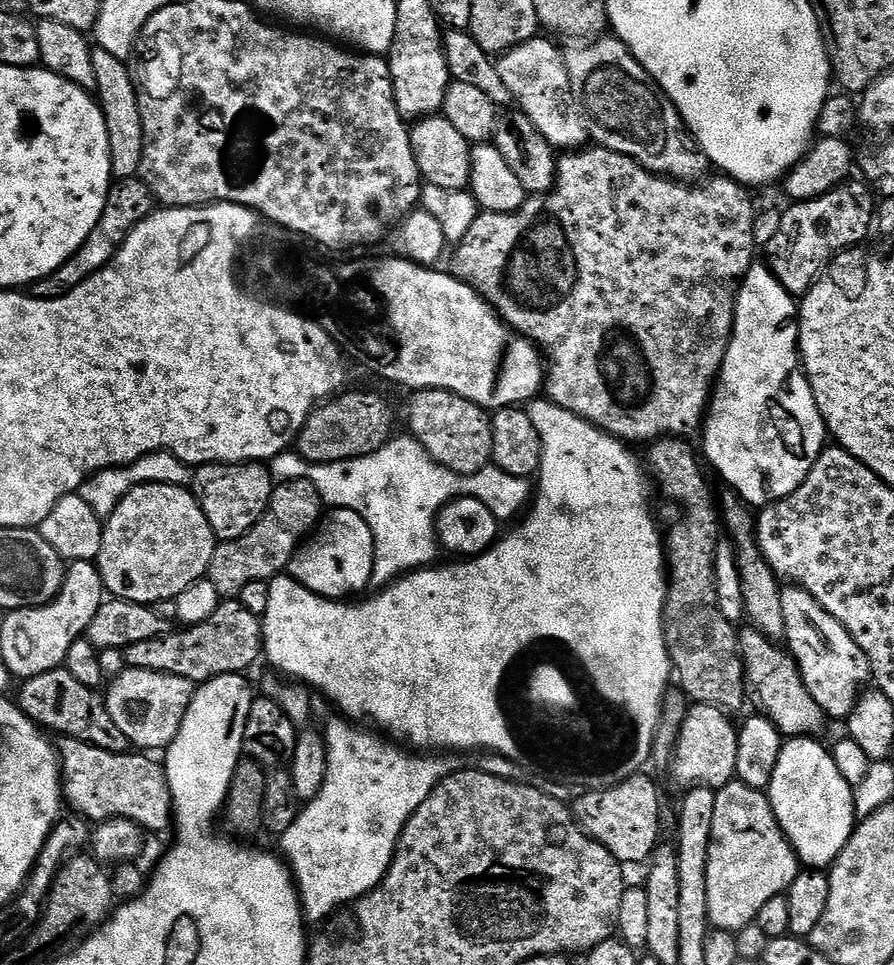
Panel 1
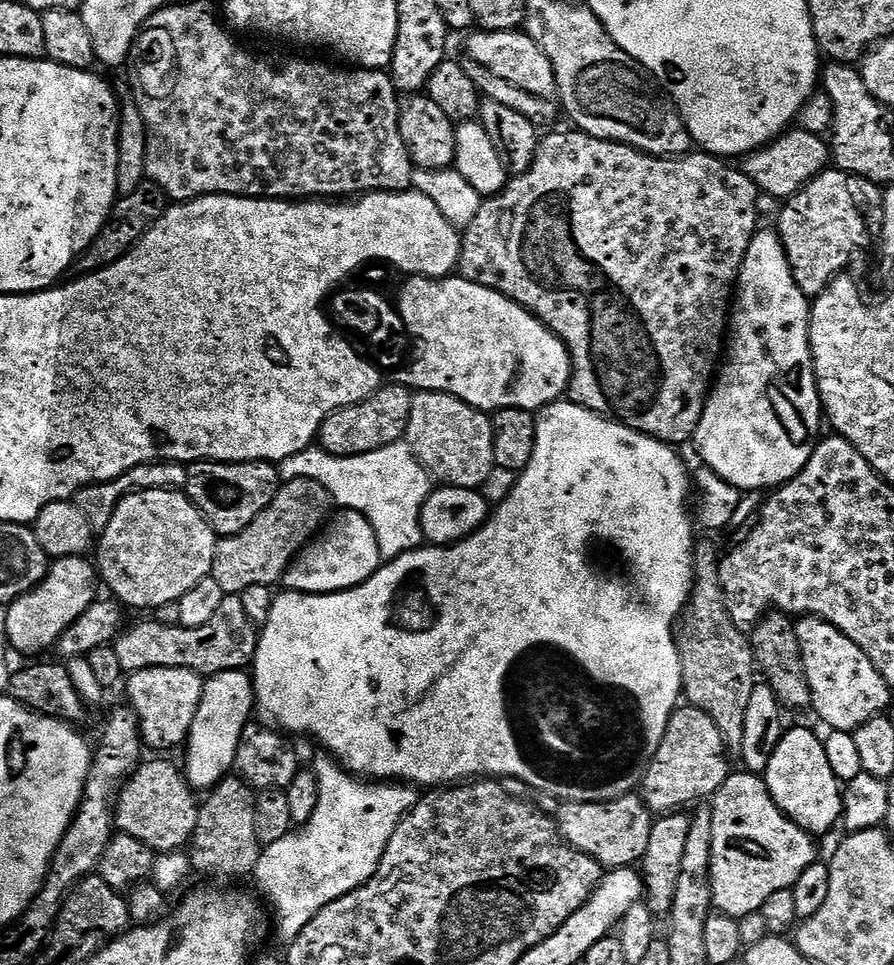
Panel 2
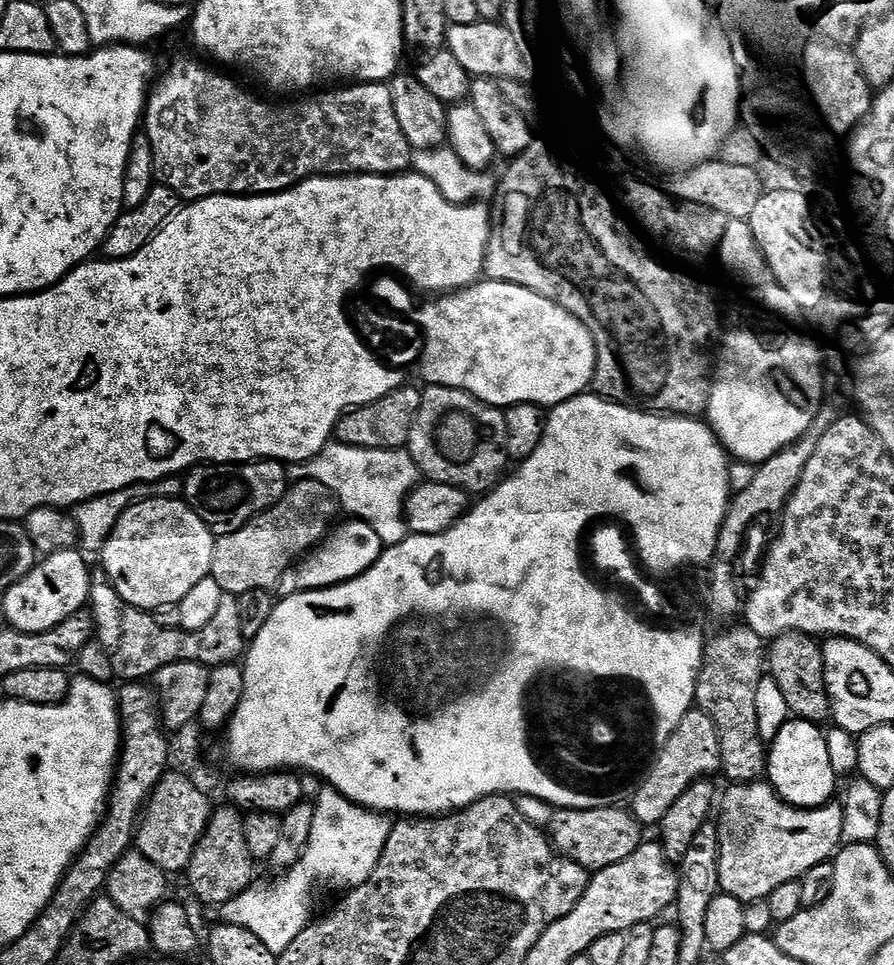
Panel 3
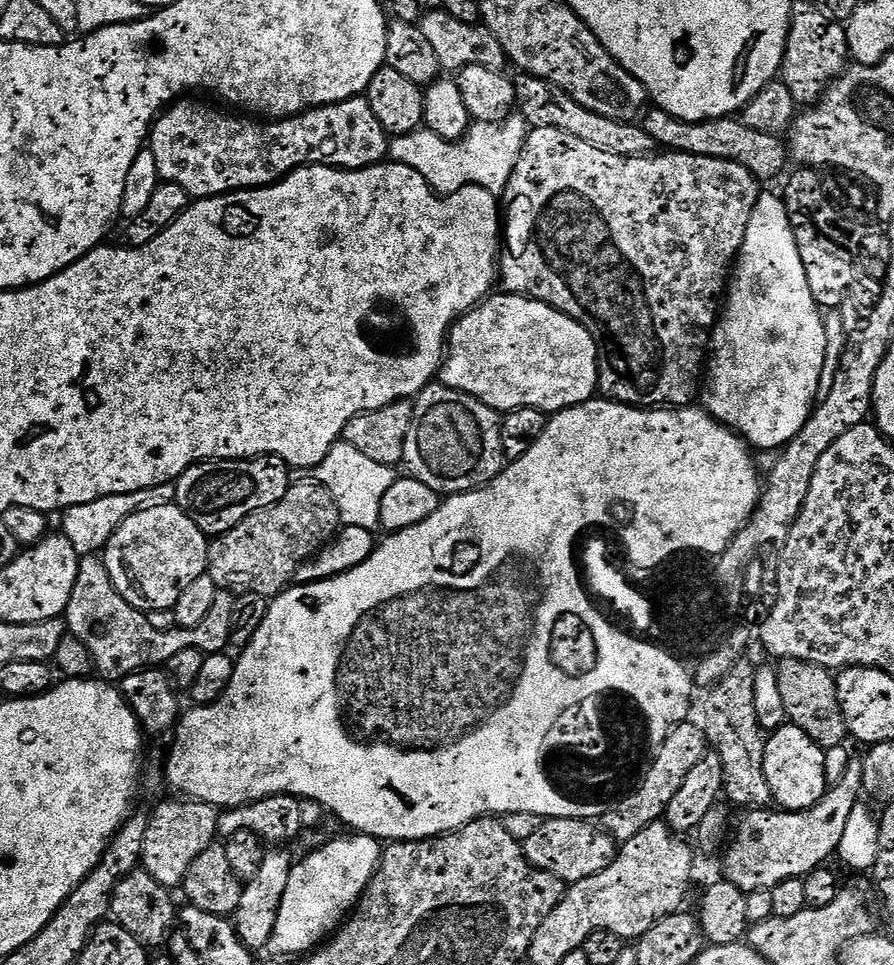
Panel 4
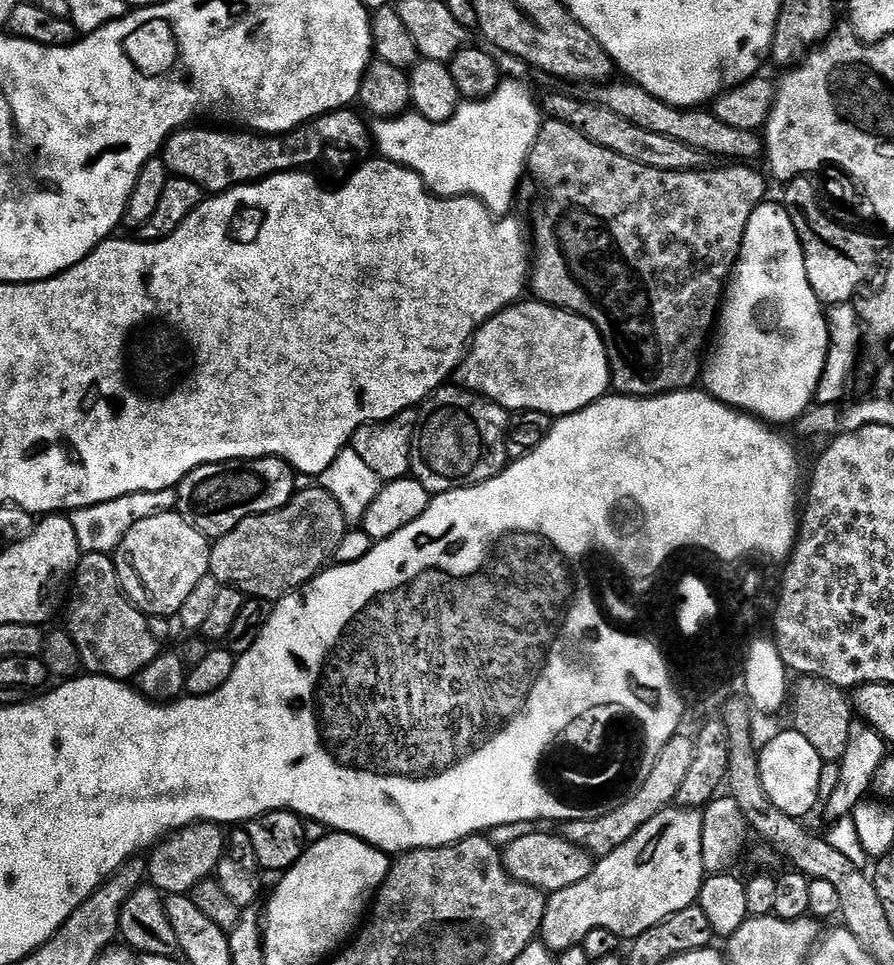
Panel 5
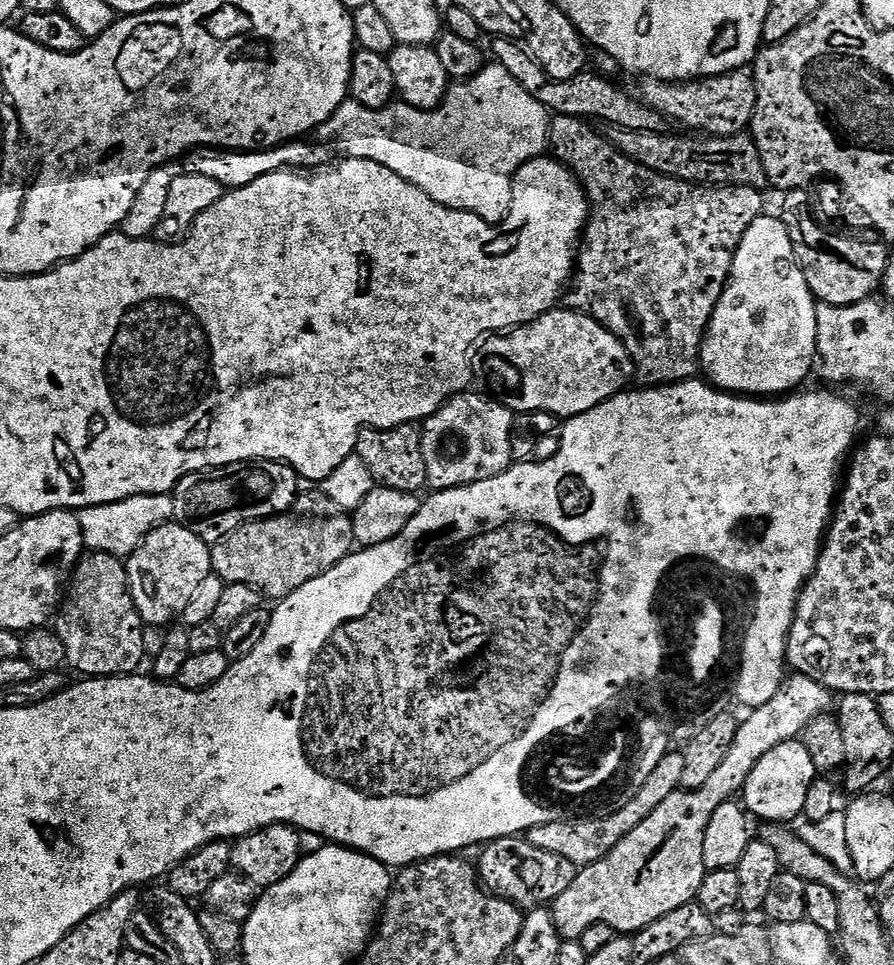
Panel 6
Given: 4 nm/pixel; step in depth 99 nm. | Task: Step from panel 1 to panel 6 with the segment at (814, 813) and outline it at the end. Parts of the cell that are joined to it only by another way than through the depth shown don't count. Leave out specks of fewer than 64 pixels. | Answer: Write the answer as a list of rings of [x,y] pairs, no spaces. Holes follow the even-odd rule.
[[[799,739],[787,740],[778,746],[774,746],[774,750],[770,750],[760,761],[758,766],[754,766],[754,770],[748,776],[748,780],[744,783],[742,793],[742,804],[745,809],[753,817],[754,815],[760,819],[760,822],[792,822],[795,816],[799,817],[806,806],[806,794],[810,794],[812,789],[812,781],[817,779],[818,773],[814,762],[810,758],[810,750],[806,750],[806,746]]]

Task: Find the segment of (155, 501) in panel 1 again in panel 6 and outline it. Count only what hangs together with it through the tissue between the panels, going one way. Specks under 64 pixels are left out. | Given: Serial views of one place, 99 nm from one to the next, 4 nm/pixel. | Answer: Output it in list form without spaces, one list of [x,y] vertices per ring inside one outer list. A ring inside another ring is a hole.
[[[169,522],[155,528],[127,557],[128,589],[134,598],[134,606],[145,625],[168,626],[175,618],[183,617],[190,597],[206,577],[213,575],[212,549],[198,534],[183,524]],[[172,620],[172,621],[171,621]]]

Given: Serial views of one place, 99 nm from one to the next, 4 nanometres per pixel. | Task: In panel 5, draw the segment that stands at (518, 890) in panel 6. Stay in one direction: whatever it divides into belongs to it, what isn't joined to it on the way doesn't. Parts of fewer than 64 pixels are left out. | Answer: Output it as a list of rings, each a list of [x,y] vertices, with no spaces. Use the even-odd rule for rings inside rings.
[[[528,832],[525,836],[516,836],[502,848],[502,863],[512,879],[539,892],[551,894],[582,882],[592,872],[593,857],[584,849],[574,846],[559,834],[550,836],[546,832]]]

